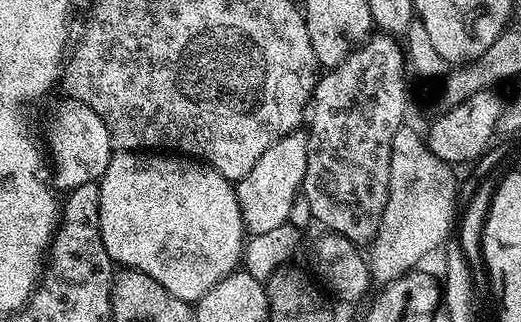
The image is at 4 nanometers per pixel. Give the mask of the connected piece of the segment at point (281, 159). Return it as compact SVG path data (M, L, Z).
M298 130L281 136L267 150L263 150L263 158L247 170L247 174L236 181L239 210L245 223L245 231L250 237L269 233L272 229L290 223L293 203L298 203L301 183L307 174L307 142L308 135Z

